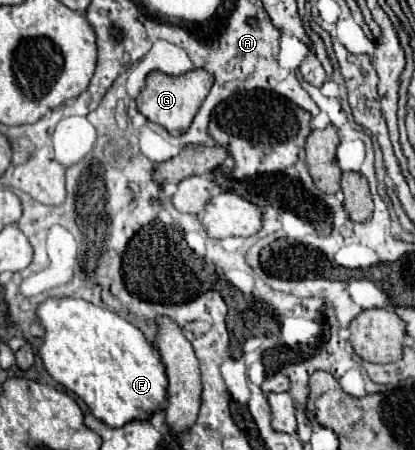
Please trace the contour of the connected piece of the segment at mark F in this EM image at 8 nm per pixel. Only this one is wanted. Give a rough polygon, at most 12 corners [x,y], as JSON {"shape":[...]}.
{"shape":[[73,297],[39,303],[39,357],[107,427],[167,397],[135,325]]}

